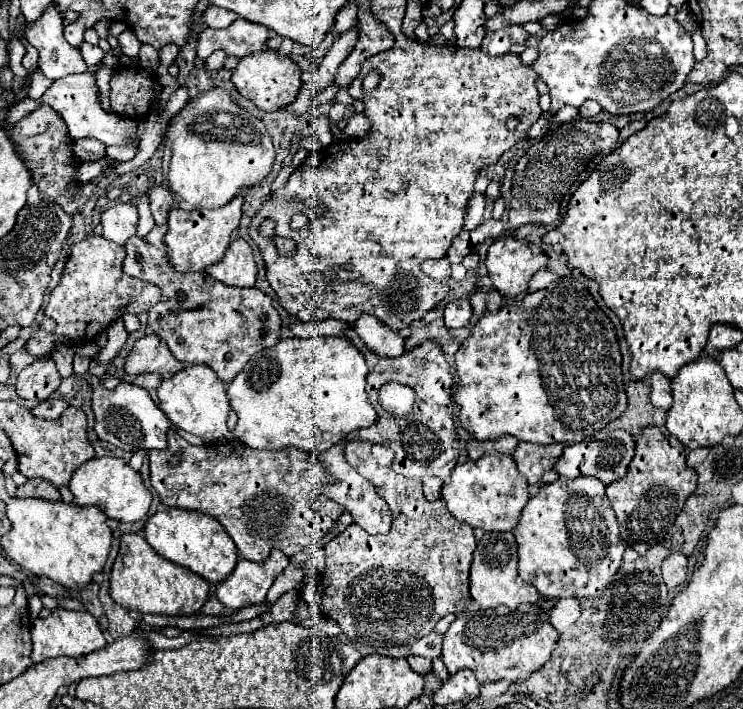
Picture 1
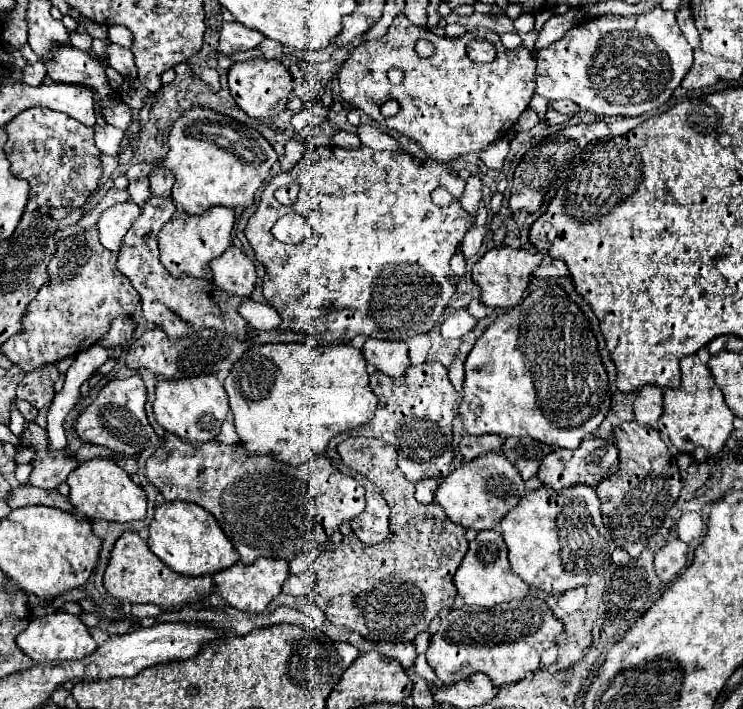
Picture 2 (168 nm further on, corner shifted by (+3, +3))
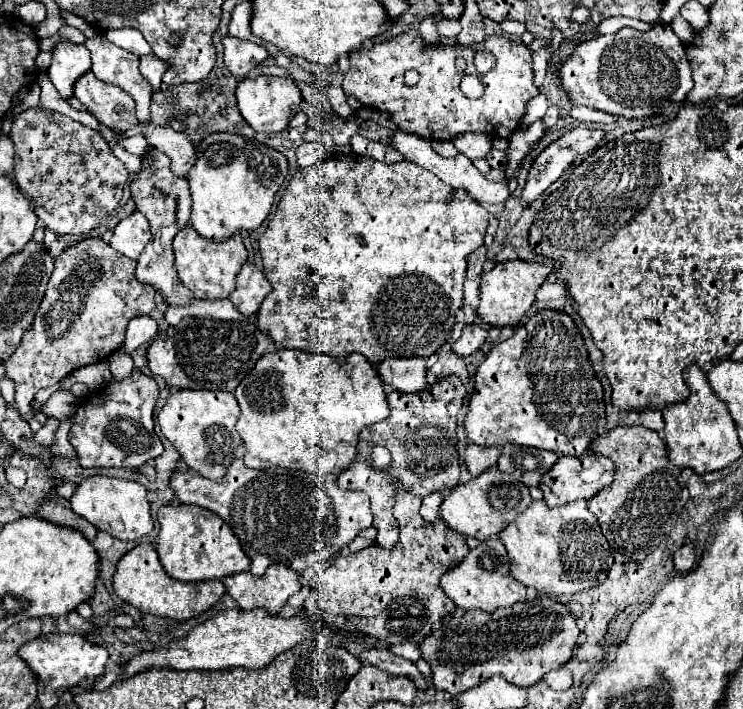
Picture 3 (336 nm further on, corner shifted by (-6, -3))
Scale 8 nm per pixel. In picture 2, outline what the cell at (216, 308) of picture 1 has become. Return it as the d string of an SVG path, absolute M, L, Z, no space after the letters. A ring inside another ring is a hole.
M154 197L142 205L142 213L132 225L132 231L124 237L124 247L120 249L118 269L122 275L130 279L130 283L140 291L144 319L152 321L158 327L164 327L170 339L188 335L188 329L224 329L228 333L238 335L238 339L246 339L248 323L238 315L238 305L246 299L234 299L228 293L220 291L212 281L192 279L192 277L172 277L164 265L158 261L158 231L164 223L174 215L176 205L170 197Z

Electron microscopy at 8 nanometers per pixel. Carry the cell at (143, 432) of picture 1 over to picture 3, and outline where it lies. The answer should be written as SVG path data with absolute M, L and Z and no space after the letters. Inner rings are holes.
M133 371L129 379L111 383L103 391L91 395L73 415L69 443L77 451L83 467L129 467L135 469L163 453L163 443L153 431L153 407L159 387L153 377Z

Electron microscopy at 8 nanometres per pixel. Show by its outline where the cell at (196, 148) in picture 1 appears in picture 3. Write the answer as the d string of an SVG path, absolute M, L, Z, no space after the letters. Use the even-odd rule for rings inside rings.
M211 133L197 145L197 163L187 181L191 187L191 225L205 239L227 239L239 229L253 231L269 215L273 197L287 177L287 159L279 151L233 133Z

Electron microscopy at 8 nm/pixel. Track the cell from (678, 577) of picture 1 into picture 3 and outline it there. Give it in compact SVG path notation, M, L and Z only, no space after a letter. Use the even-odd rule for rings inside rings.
M687 543L683 547L679 547L673 555L673 563L675 563L675 571L677 573L687 573L693 569L695 565L695 549Z

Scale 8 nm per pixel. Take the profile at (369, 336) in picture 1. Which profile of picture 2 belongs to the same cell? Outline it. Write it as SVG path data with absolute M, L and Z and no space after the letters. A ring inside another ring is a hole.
M366 339L362 353L368 363L388 377L402 377L410 367L408 345L404 341L380 341Z

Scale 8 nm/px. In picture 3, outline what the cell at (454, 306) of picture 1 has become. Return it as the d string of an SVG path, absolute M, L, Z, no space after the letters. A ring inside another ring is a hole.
M469 323L463 327L461 337L453 343L453 351L459 357L469 357L471 353L479 351L479 347L485 343L485 339L487 339L487 329L479 327L475 323Z

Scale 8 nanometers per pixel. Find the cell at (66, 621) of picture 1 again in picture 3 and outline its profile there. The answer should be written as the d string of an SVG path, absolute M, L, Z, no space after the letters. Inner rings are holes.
M49 633L49 635L39 635L37 639L25 643L19 649L19 657L31 667L31 671L37 675L37 679L43 681L47 687L63 689L63 687L79 685L81 681L87 681L91 685L97 677L101 677L105 673L109 653L105 647L93 645L81 635Z

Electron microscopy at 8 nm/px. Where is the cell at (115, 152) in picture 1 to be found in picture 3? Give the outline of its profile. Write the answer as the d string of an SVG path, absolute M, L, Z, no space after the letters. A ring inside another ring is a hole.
M93 71L81 75L73 85L73 95L93 113L105 127L125 131L137 125L133 97L115 85L105 85Z

